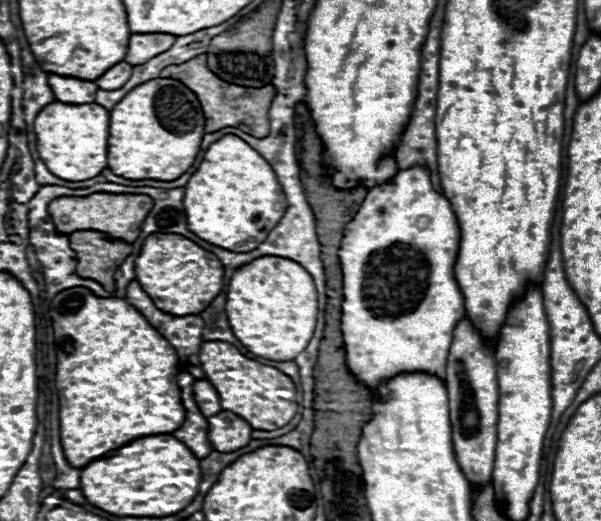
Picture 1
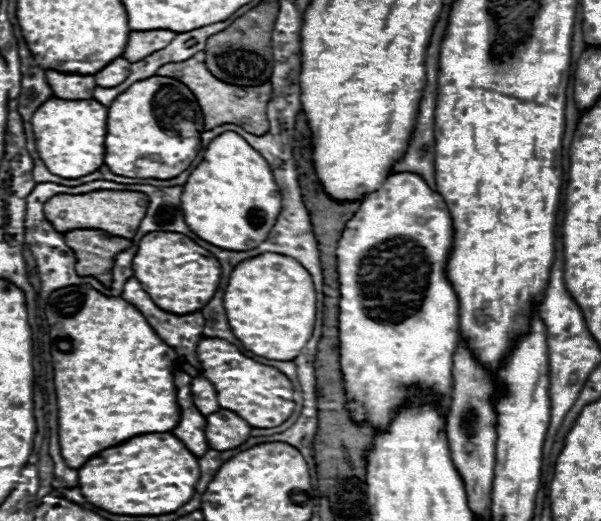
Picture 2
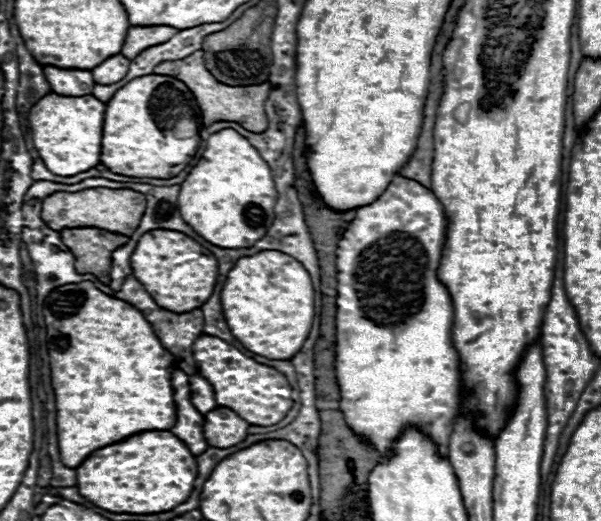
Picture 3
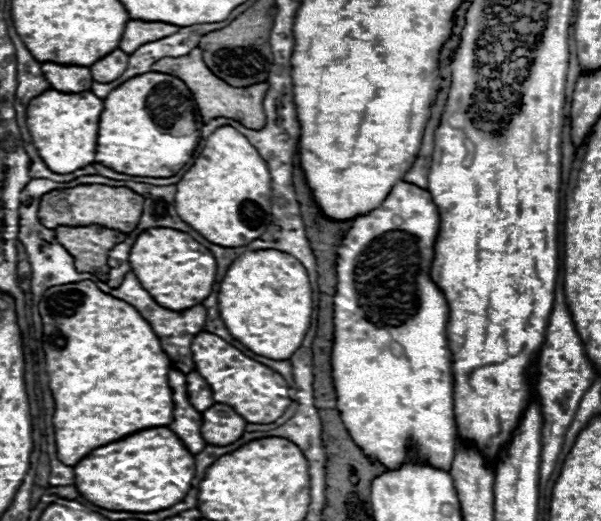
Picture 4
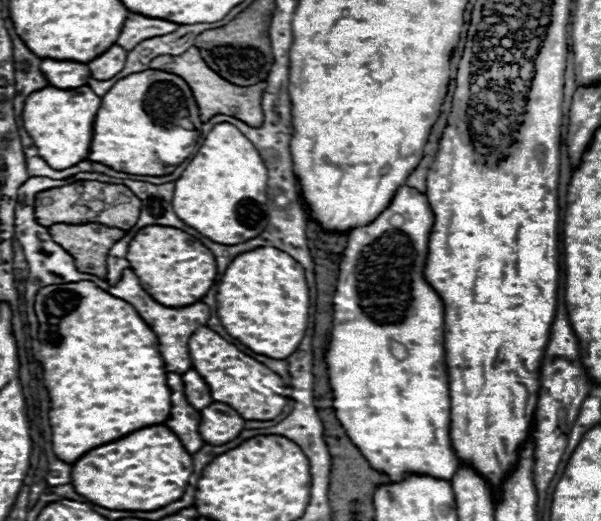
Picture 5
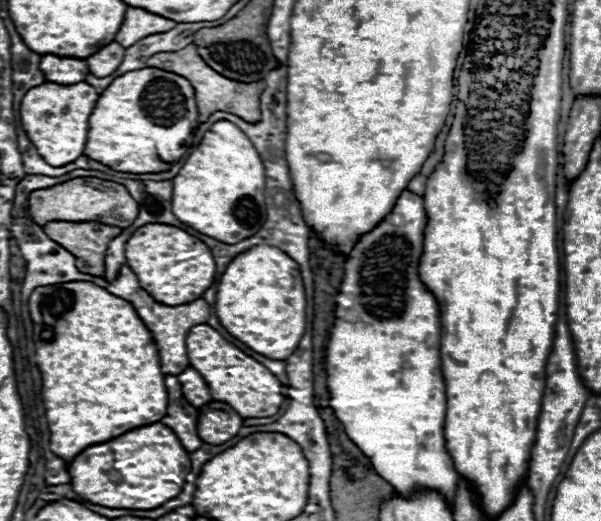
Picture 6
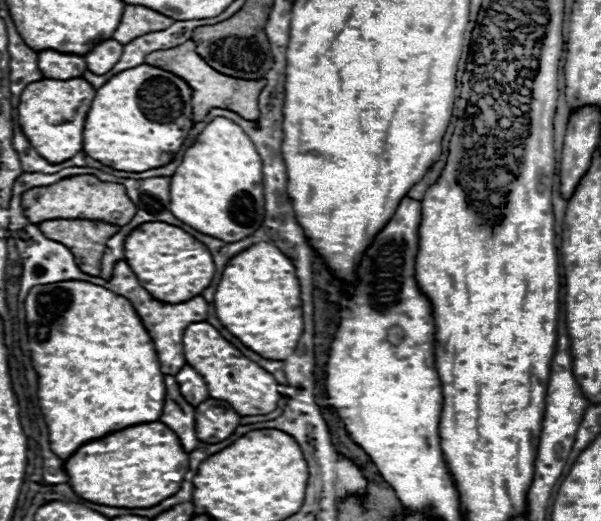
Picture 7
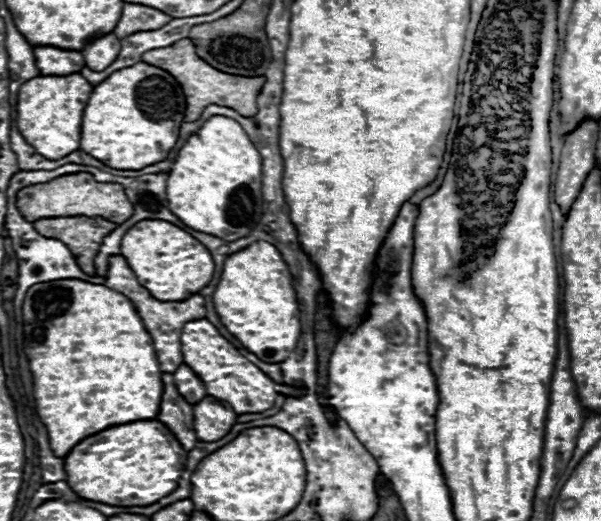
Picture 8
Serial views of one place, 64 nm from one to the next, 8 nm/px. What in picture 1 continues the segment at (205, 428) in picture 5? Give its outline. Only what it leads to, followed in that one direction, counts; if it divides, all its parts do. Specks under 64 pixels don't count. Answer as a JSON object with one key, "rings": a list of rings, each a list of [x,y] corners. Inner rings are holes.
{"rings":[[[218,412],[208,418],[208,436],[216,452],[236,452],[252,440],[252,426],[232,412]]]}

